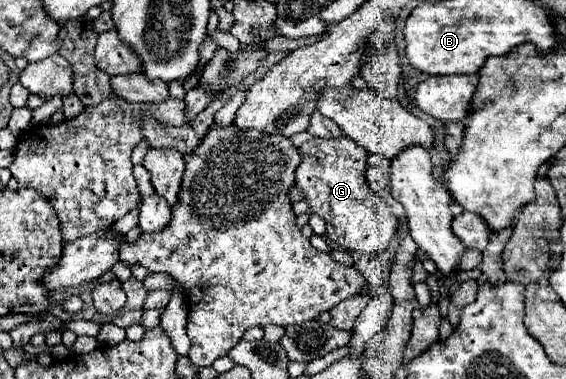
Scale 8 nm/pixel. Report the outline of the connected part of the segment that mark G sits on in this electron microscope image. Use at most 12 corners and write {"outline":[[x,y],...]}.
{"outline":[[355,141],[301,145],[295,185],[343,251],[381,253],[397,231]]}

